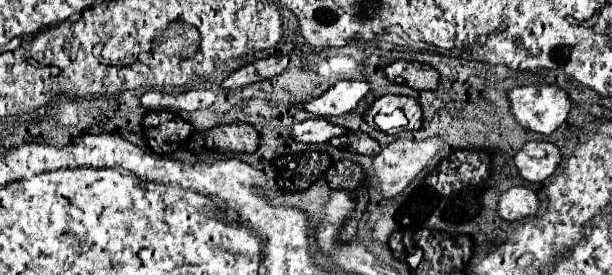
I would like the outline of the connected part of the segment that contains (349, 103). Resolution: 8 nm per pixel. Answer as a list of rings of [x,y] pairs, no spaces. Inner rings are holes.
[[[364,80],[336,82],[320,98],[302,104],[308,112],[318,116],[340,116],[358,106],[358,102],[370,92],[370,84]]]

